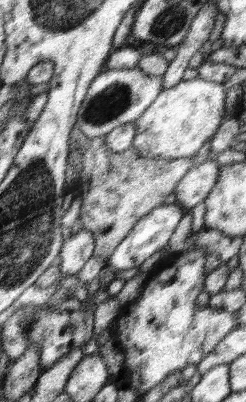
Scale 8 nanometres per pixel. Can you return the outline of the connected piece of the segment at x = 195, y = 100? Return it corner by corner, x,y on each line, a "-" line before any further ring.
196,77
182,81
179,85
165,90
149,110
137,121
137,139
133,150
143,158
181,159
195,157
226,119
225,87
221,82

